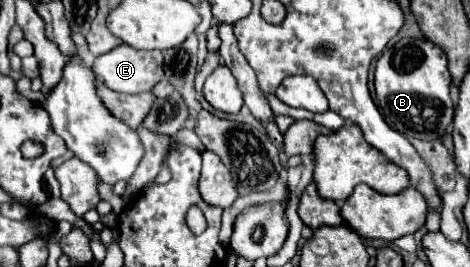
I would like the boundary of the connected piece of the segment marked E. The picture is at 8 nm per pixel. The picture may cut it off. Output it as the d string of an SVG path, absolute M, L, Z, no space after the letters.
M127 44L97 56L95 74L115 92L141 94L153 90L163 78L163 54L159 50L135 50Z

